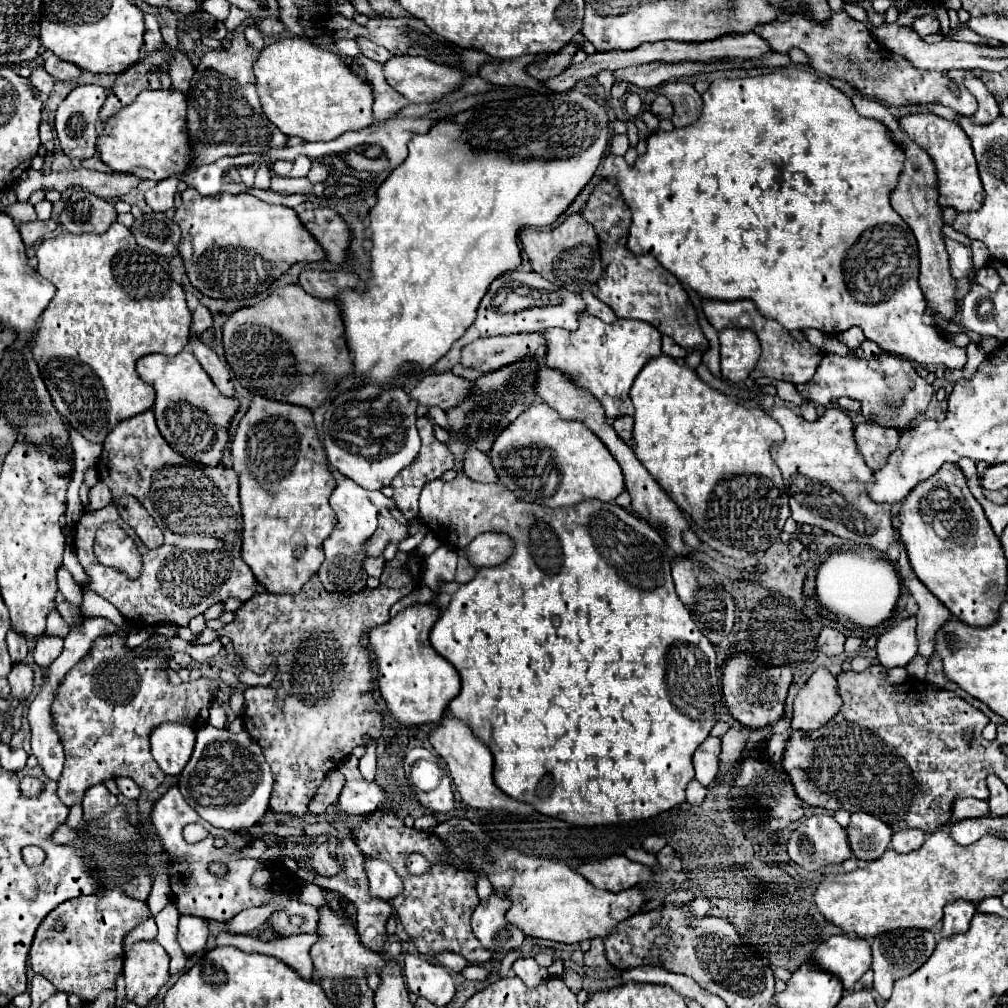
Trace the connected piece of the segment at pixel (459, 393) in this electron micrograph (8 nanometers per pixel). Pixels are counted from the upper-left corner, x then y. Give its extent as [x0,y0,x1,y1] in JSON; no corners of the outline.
[410,371,470,411]

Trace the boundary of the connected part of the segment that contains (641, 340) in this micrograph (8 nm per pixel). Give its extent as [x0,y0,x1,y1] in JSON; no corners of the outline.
[544,313,662,419]

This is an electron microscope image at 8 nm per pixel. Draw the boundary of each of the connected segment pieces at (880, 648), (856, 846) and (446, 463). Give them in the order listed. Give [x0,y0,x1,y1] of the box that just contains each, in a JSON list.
[[876,617,918,667],[846,811,892,861],[390,417,454,521]]

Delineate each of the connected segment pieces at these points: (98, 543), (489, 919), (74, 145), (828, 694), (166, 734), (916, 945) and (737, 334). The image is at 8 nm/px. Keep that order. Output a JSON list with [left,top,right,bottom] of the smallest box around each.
[[94,537,142,579],[472,891,524,953],[54,85,106,159],[792,669,842,731],[150,723,196,775],[872,929,936,1001],[720,329,760,383]]

